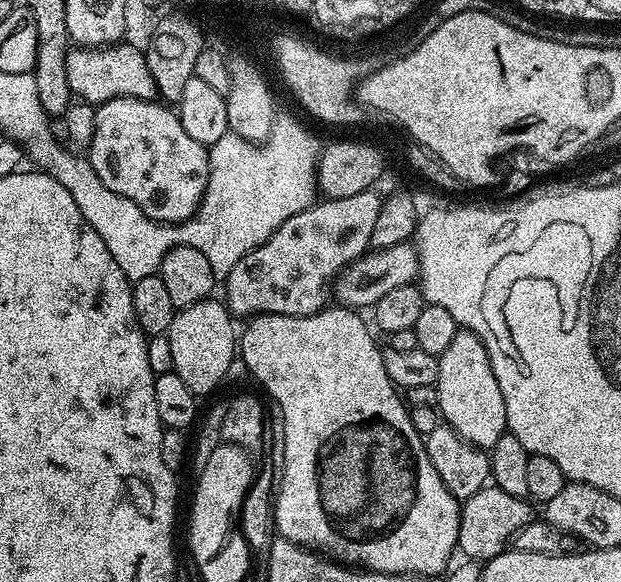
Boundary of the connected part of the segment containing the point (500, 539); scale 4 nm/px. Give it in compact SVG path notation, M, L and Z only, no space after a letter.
M486 486L471 494L471 498L467 498L461 504L457 539L460 555L462 552L462 557L484 562L506 551L517 532L523 530L523 526L527 526L529 521L534 519L535 512L532 506L534 507L528 499L507 494L507 490L499 490L495 486Z

